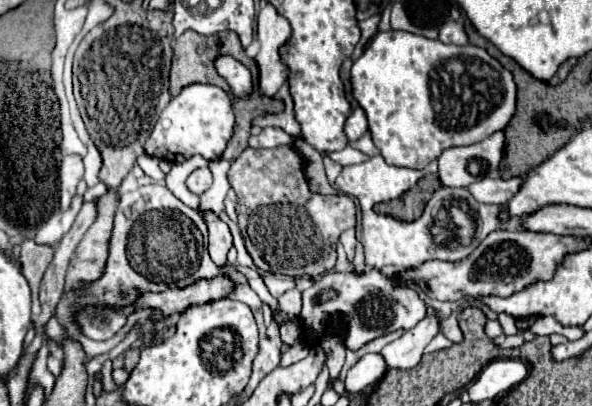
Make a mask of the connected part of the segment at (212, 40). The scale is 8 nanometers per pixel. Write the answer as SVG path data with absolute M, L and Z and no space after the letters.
M187 30L183 32L175 46L173 46L173 66L171 66L171 96L177 96L177 92L181 92L181 88L189 86L189 84L215 84L215 86L221 86L221 88L227 88L227 82L217 74L215 70L215 58L221 56L221 54L229 54L233 56L235 60L243 62L251 72L253 76L257 78L257 64L253 58L249 58L239 42L239 36L235 32L219 32L219 34L213 34L213 36L201 36L193 30Z

